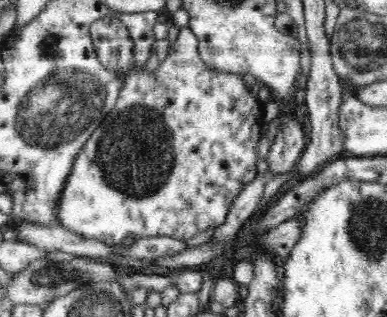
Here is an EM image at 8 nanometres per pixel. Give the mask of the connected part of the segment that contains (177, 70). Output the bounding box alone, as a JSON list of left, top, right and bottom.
[56,16,266,245]

